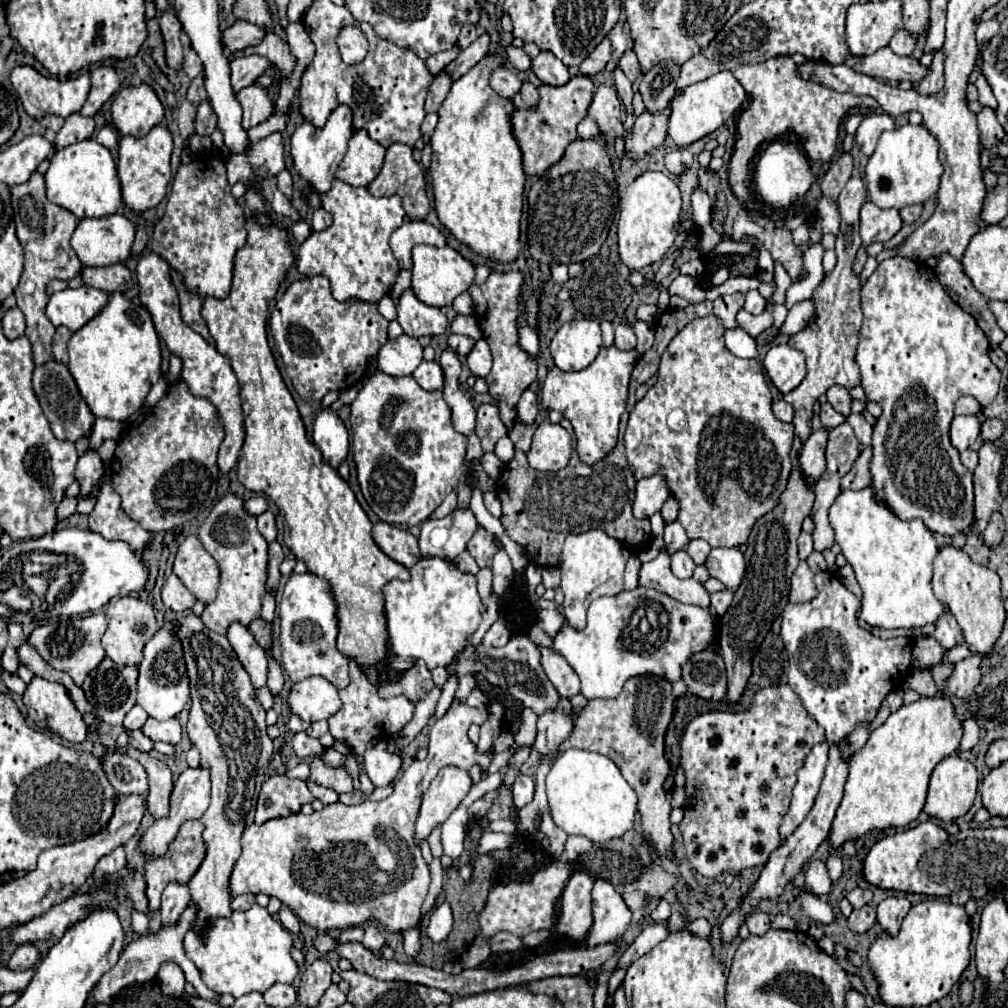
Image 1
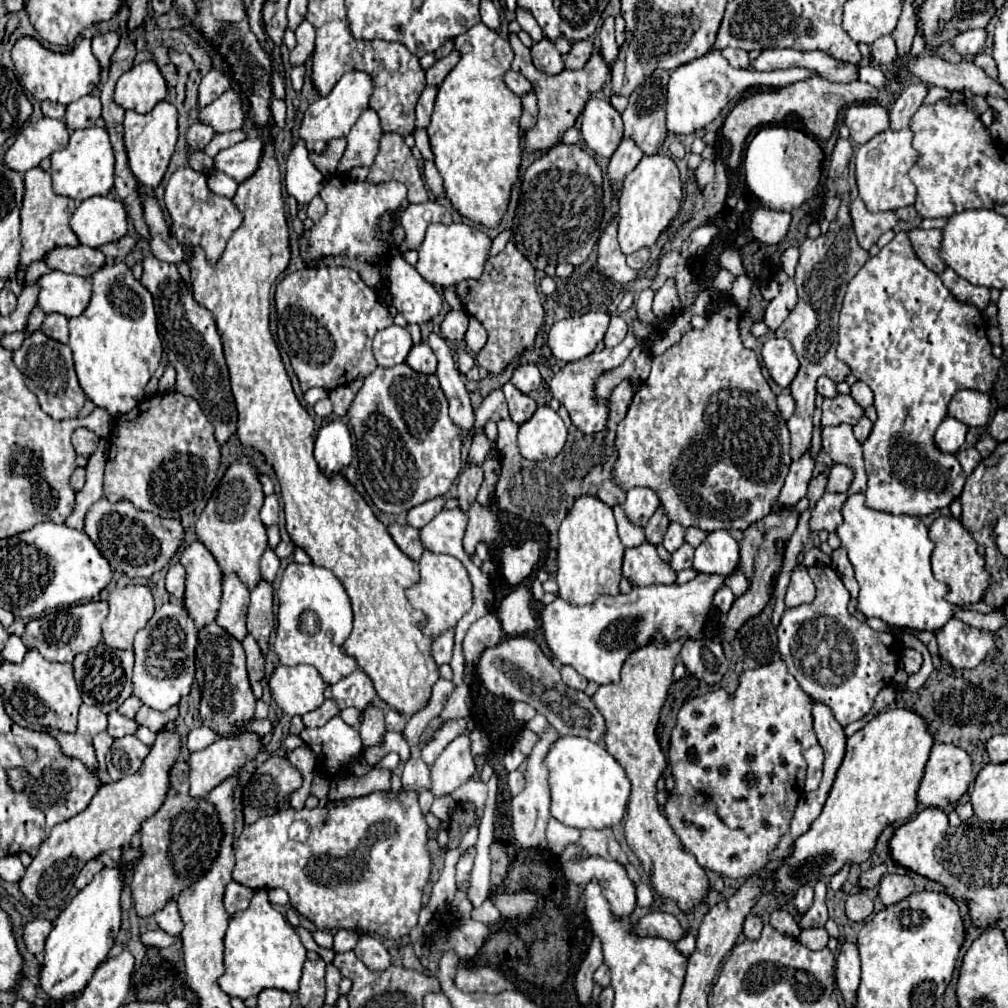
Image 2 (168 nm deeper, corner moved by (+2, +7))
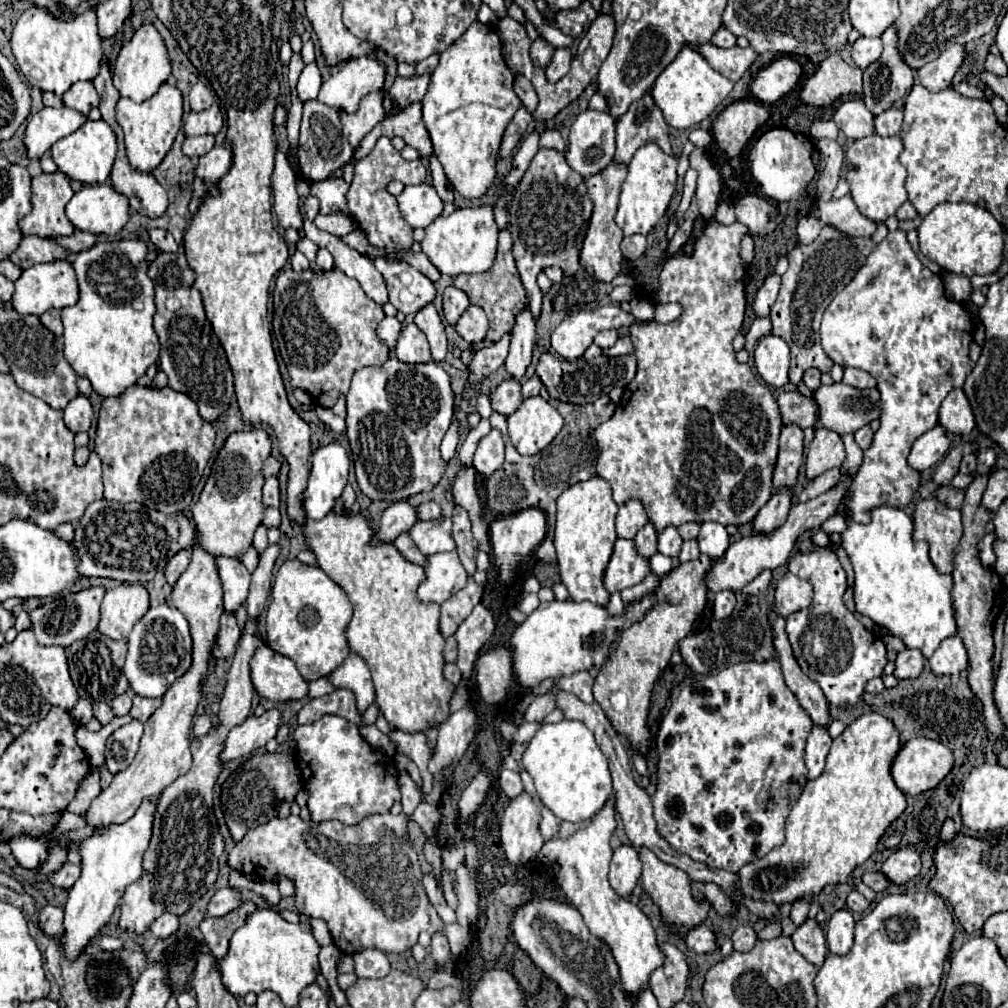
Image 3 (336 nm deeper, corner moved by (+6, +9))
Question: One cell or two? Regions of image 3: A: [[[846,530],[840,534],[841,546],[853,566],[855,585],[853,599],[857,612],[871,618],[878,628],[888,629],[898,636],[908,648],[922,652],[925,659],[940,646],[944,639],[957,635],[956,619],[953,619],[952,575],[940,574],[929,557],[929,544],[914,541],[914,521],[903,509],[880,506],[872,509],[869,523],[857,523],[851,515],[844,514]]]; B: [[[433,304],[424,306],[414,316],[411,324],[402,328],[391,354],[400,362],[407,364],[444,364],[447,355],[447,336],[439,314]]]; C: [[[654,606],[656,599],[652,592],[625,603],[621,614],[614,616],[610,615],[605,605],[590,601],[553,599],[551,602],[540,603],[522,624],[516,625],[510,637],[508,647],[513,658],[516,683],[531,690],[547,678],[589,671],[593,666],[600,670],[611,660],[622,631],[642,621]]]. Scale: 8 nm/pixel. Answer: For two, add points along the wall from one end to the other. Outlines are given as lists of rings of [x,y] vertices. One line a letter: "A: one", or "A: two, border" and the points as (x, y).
A: one
B: two, border (413, 322), (425, 336), (433, 361)
C: one

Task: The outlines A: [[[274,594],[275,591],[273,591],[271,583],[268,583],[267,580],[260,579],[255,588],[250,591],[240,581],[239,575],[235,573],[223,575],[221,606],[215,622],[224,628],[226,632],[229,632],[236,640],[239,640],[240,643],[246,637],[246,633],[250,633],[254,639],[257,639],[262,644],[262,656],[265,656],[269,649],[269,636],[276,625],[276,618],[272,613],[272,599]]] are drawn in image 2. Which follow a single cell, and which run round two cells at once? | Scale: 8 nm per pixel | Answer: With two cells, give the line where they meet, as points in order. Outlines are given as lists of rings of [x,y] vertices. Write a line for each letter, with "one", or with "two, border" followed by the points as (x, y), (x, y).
A: two, border (251, 591), (246, 613), (246, 629), (248, 632)

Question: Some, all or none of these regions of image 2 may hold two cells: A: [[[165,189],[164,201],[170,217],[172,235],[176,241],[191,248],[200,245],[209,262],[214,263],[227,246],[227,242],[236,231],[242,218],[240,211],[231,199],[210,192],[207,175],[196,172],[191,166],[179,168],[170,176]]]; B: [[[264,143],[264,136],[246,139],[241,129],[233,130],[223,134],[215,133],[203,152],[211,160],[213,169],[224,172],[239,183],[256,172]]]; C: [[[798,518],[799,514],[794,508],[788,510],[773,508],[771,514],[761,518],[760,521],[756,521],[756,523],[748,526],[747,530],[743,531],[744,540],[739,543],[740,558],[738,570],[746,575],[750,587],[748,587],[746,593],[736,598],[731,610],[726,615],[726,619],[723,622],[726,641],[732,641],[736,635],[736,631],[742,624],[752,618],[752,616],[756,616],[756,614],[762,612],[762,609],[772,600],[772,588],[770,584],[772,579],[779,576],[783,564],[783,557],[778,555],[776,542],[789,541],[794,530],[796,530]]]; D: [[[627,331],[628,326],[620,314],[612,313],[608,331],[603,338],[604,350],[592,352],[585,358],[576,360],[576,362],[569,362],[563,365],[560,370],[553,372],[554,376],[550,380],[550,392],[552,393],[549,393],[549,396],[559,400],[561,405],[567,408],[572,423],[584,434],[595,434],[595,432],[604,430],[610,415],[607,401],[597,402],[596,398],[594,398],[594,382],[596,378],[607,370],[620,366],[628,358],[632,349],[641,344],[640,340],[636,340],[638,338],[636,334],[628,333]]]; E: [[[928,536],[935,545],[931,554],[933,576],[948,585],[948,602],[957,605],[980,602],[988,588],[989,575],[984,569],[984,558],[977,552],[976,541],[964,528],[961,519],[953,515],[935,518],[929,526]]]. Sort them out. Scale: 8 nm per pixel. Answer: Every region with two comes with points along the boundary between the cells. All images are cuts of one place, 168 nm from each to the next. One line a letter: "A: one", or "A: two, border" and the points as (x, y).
A: one
B: two, border (245, 139), (225, 147), (211, 160)
C: one
D: two, border (627, 332), (616, 345), (605, 347)
E: one

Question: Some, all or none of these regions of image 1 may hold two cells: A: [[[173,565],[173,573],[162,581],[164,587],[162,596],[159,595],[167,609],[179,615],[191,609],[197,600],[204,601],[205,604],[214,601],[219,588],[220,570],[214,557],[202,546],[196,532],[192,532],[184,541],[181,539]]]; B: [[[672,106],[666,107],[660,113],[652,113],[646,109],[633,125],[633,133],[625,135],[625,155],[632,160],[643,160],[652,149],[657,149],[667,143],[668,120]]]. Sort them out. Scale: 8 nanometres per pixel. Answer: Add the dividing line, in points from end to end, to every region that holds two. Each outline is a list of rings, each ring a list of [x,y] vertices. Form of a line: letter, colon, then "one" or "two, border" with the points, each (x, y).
A: two, border (173, 571), (184, 585), (197, 599)
B: one

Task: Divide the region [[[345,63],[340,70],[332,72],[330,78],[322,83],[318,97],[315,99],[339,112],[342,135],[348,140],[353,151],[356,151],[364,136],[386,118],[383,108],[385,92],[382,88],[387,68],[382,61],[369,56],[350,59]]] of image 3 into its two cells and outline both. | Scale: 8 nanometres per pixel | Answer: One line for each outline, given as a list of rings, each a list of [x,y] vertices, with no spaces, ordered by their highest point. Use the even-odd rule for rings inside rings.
[[[369,56],[350,59],[345,63],[322,83],[315,99],[336,112],[353,114],[364,96],[383,90],[387,68],[382,61]]]
[[[383,90],[373,92],[364,96],[360,101],[357,112],[347,114],[341,112],[342,135],[348,140],[353,151],[359,148],[361,141],[366,134],[386,118],[383,108]]]

